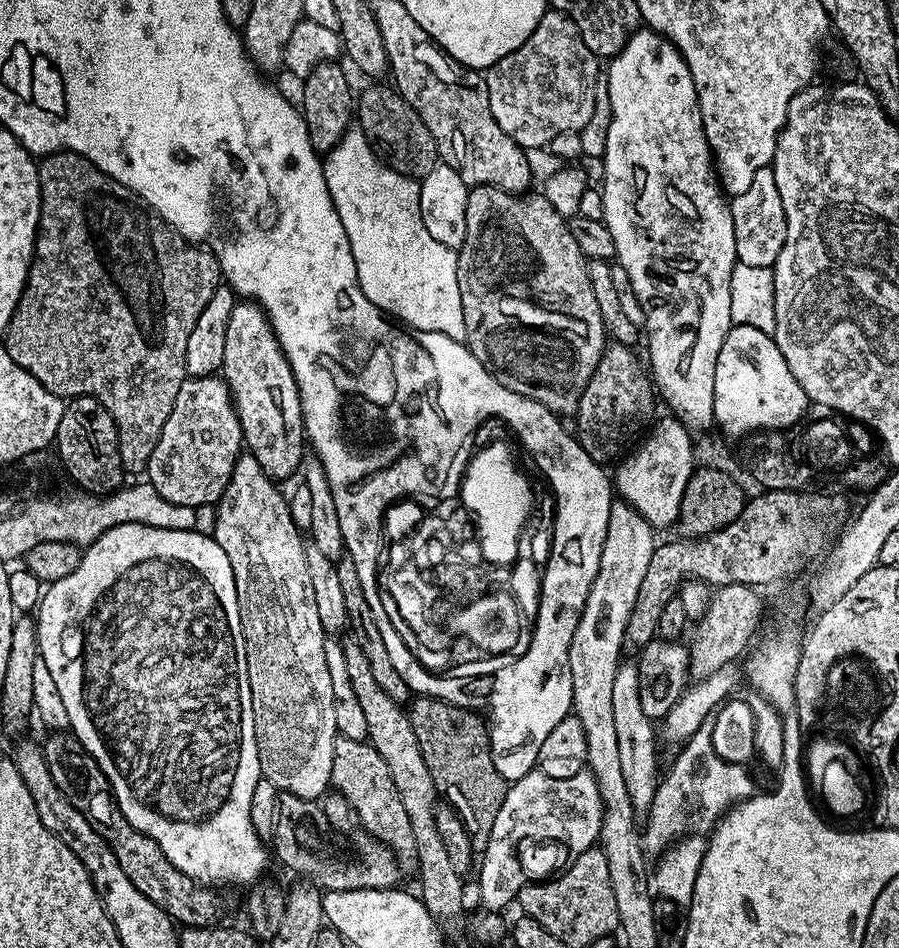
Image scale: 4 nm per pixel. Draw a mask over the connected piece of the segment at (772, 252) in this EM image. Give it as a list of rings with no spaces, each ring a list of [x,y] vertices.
[[[771,167],[760,168],[754,174],[754,182],[743,194],[731,197],[732,221],[734,222],[734,242],[736,243],[737,261],[746,266],[762,266],[771,268],[782,250],[782,242],[786,242],[786,210],[782,210],[782,194],[778,194],[778,186],[774,182]]]

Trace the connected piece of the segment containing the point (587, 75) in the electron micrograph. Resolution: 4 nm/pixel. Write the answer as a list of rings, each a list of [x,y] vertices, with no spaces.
[[[555,10],[545,11],[538,26],[526,38],[518,50],[506,54],[498,63],[487,69],[486,79],[490,90],[490,110],[494,114],[494,122],[514,138],[521,148],[547,149],[558,134],[565,130],[580,132],[590,122],[590,114],[594,114],[595,83],[602,72],[602,64],[593,52],[588,49],[586,42],[580,36],[578,26],[569,16],[564,16]]]

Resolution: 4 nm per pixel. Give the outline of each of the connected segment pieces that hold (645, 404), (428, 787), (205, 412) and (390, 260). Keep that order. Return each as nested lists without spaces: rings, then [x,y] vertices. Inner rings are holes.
[[[616,341],[605,345],[603,356],[591,375],[574,414],[574,434],[579,444],[592,461],[601,464],[607,464],[612,459],[615,461],[653,423],[657,415],[657,393],[645,367],[643,370],[632,352],[635,351],[629,345]]]
[[[349,639],[344,644],[346,654],[346,671],[350,674],[350,682],[354,686],[354,694],[362,705],[362,714],[366,714],[366,730],[368,740],[378,750],[382,762],[390,766],[390,778],[394,778],[394,786],[402,798],[402,806],[406,806],[406,815],[410,817],[410,827],[414,829],[416,843],[415,871],[420,871],[420,890],[418,896],[423,900],[426,910],[441,925],[456,924],[464,912],[464,884],[462,875],[450,866],[450,857],[446,854],[445,843],[438,834],[435,812],[438,805],[438,793],[434,786],[434,778],[430,778],[430,770],[426,766],[426,758],[422,758],[422,750],[418,746],[418,738],[414,734],[414,726],[410,722],[407,711],[382,686],[378,686],[370,662],[366,654],[362,654],[362,646]]]
[[[219,375],[193,376],[182,382],[178,398],[174,398],[174,410],[162,426],[162,438],[150,454],[146,473],[147,483],[178,506],[203,509],[203,504],[215,505],[226,490],[234,474],[237,458],[242,454],[244,435],[232,394]]]
[[[349,126],[344,131],[344,136],[331,152],[323,157],[324,177],[326,186],[332,195],[334,206],[338,210],[338,218],[342,222],[342,227],[346,230],[346,238],[350,238],[350,250],[354,254],[354,266],[358,270],[358,282],[362,286],[362,294],[374,302],[381,312],[389,317],[395,318],[401,325],[418,332],[437,332],[446,334],[446,338],[454,338],[461,342],[466,341],[466,318],[462,318],[462,294],[458,294],[458,266],[456,265],[457,253],[451,248],[442,246],[442,242],[437,242],[435,238],[430,238],[430,230],[422,222],[422,210],[420,209],[420,180],[411,176],[404,176],[401,172],[395,172],[389,164],[377,156],[376,151],[370,146],[364,131],[358,126]]]

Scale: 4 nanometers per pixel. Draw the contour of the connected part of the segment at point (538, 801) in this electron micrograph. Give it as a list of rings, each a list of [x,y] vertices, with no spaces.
[[[533,770],[522,778],[511,781],[506,798],[502,802],[502,810],[498,810],[498,818],[494,818],[487,848],[482,853],[478,866],[478,870],[480,868],[478,892],[481,902],[488,908],[486,910],[503,911],[504,907],[517,899],[525,885],[535,881],[534,872],[530,872],[524,866],[524,860],[529,860],[528,855],[536,856],[534,852],[542,849],[543,846],[552,848],[554,858],[562,862],[571,862],[586,854],[586,850],[590,850],[600,839],[603,817],[604,803],[600,797],[598,782],[591,770],[583,770],[570,778],[550,778],[550,774]]]

